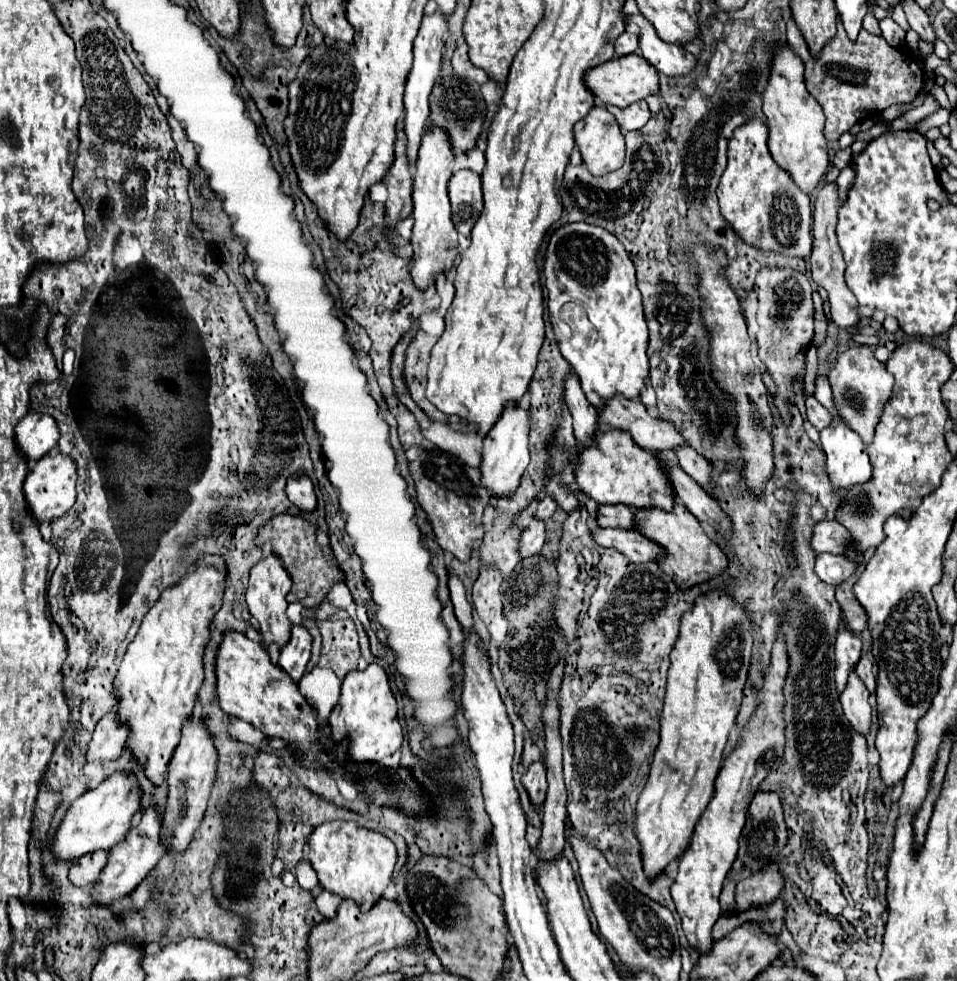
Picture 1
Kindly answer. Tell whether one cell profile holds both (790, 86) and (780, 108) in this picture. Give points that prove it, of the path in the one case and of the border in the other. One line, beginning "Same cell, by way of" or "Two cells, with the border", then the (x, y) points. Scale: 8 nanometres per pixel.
Same cell, by way of (792, 98)

